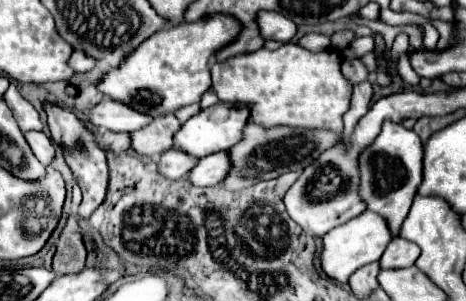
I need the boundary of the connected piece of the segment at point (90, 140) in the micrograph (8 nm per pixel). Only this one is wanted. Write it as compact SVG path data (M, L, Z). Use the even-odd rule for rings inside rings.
M44 103L42 105L48 117L48 127L52 141L64 149L64 161L70 167L72 175L76 175L76 183L82 189L82 203L80 203L80 217L88 219L92 211L104 201L106 197L106 185L108 185L108 163L106 163L106 153L98 143L98 137L86 129L86 125L72 113L70 109L58 107L54 103Z

